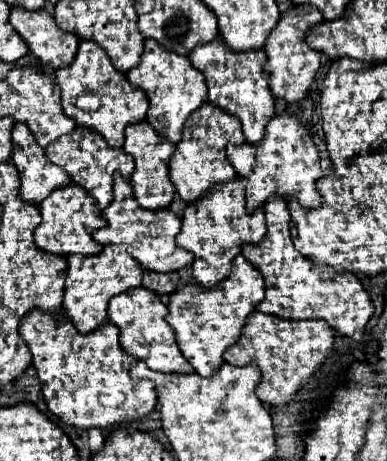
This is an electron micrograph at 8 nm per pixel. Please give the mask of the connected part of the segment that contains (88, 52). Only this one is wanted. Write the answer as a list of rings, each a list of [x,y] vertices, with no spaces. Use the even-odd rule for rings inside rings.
[[[81,40],[73,62],[69,66],[63,66],[57,70],[57,84],[61,88],[61,100],[63,100],[65,114],[69,114],[69,118],[73,118],[79,126],[93,128],[99,134],[103,134],[103,138],[107,140],[109,146],[121,148],[123,140],[125,140],[125,134],[123,134],[125,126],[129,122],[143,122],[145,120],[149,100],[147,100],[143,88],[133,86],[125,74],[115,70],[107,52],[103,52],[103,48],[97,46],[97,42],[93,42],[93,40]],[[83,92],[95,92],[101,98],[99,110],[91,112],[91,110],[79,110],[75,106],[77,98]]]

